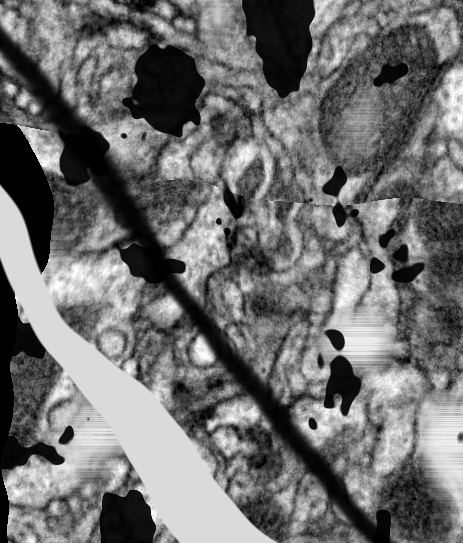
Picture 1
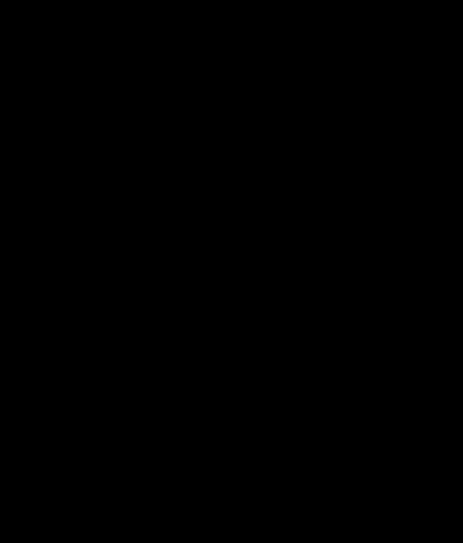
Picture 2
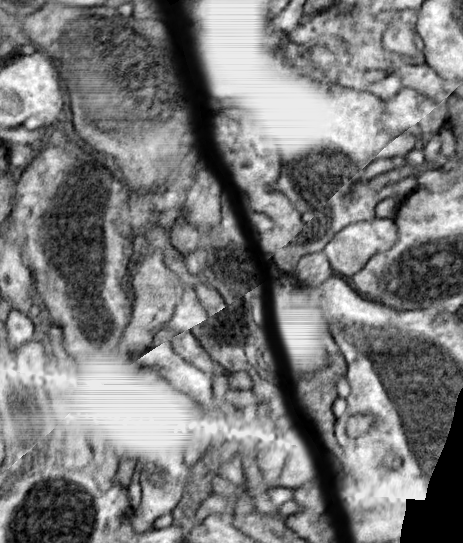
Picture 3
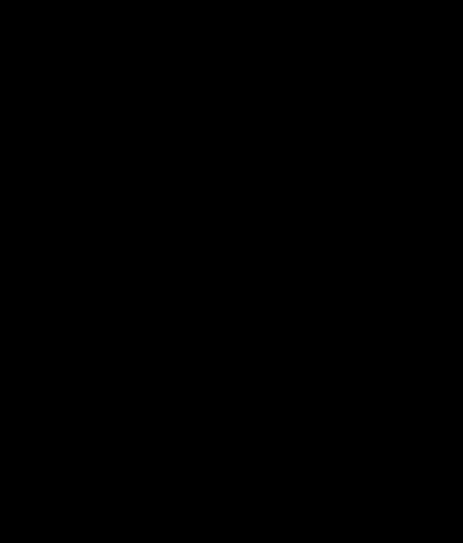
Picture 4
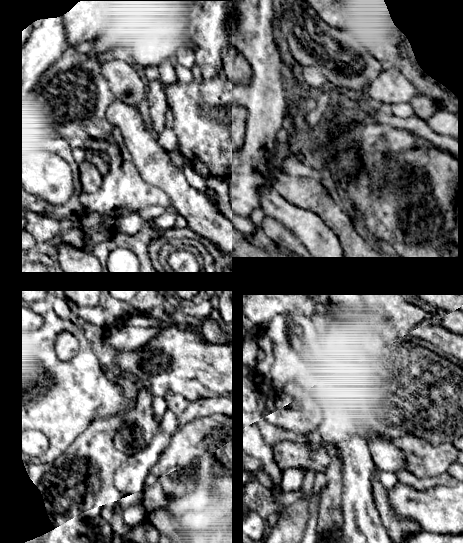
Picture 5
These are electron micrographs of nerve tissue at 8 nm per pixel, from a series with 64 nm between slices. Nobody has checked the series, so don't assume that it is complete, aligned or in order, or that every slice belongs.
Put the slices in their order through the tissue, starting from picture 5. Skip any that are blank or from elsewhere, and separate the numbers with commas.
5, 1, 3

